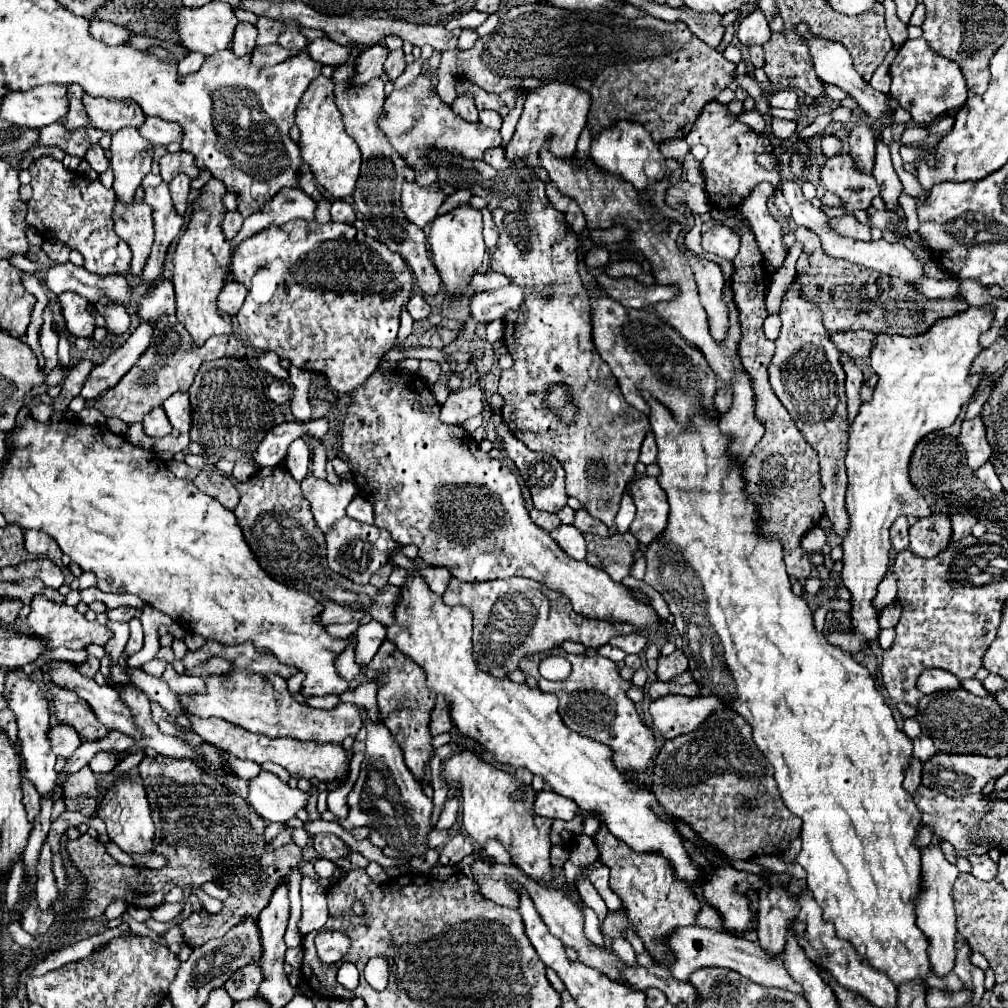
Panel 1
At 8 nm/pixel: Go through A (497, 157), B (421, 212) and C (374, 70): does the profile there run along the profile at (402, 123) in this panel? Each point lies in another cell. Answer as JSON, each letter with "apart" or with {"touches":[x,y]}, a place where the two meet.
{"A":{"touches":[490,147]},"B":{"touches":[426,185]},"C":"apart"}

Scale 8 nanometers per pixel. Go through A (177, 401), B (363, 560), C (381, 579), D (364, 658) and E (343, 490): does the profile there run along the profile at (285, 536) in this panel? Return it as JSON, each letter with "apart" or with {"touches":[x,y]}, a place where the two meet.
{"A":"apart","B":{"touches":[336,571]},"C":{"touches":[377,587]},"D":{"touches":[375,619]},"E":{"touches":[310,509]}}

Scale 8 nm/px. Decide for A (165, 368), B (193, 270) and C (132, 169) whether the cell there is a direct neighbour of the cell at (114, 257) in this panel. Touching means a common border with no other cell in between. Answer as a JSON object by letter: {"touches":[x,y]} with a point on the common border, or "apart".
{"A":"apart","B":"apart","C":{"touches":[114,194]}}

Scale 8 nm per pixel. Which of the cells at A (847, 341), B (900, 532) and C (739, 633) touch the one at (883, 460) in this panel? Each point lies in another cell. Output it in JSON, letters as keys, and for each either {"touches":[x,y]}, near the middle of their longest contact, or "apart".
{"A":{"touches":[871,346]},"B":{"touches":[890,528]},"C":{"touches":[835,645]}}

